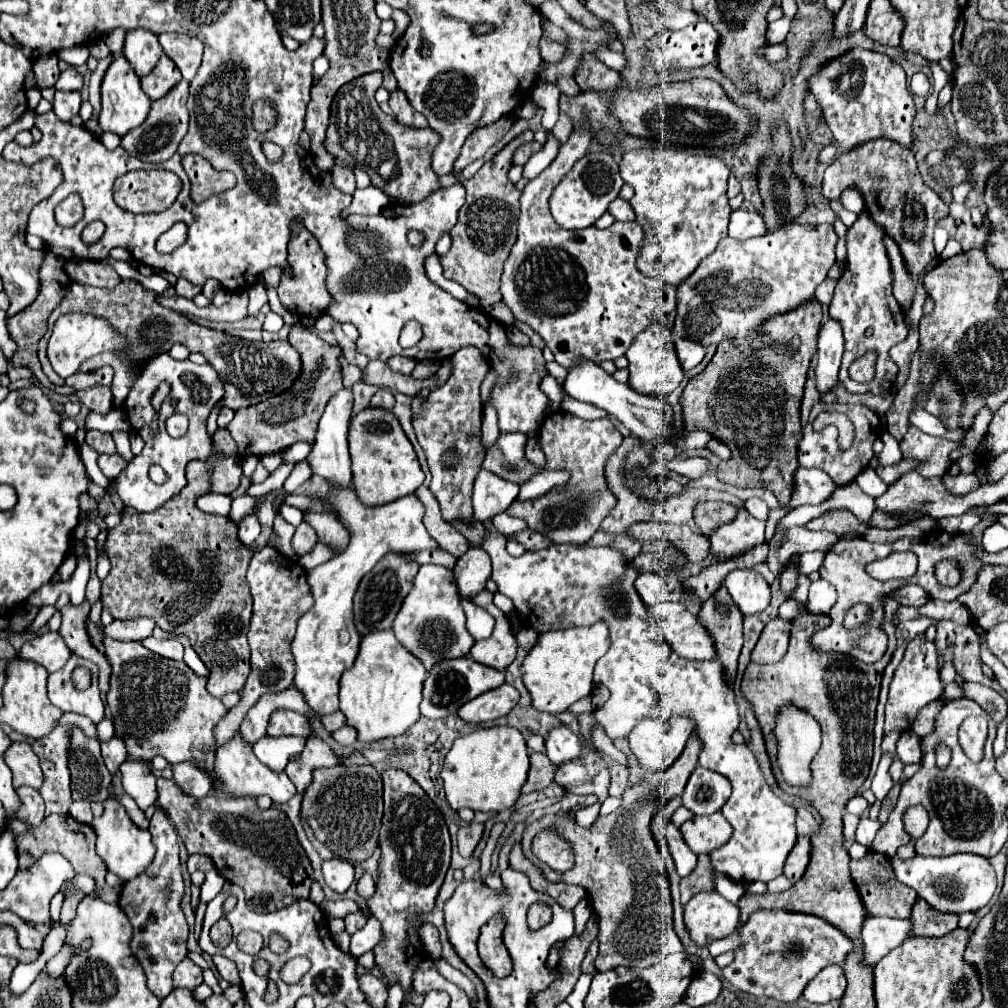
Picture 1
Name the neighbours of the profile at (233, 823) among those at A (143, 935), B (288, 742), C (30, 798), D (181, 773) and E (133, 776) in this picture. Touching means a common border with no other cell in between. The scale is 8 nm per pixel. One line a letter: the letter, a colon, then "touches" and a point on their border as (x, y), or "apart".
A: touches (171, 822)
B: apart
C: apart
D: touches (187, 793)
E: touches (156, 791)

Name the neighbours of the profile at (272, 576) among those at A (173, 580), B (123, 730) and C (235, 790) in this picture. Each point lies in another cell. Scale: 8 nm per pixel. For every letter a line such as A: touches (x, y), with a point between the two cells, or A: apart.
A: touches (250, 621)
B: touches (215, 727)
C: touches (227, 741)

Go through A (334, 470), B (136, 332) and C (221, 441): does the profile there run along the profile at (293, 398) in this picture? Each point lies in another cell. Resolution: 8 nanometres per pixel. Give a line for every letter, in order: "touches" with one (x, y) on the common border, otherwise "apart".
A: touches (323, 413)
B: touches (285, 389)
C: touches (233, 439)

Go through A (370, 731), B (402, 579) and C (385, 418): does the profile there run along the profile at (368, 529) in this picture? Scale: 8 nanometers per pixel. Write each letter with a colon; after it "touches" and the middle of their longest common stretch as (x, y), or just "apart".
A: touches (347, 669)
B: touches (359, 583)
C: touches (380, 504)

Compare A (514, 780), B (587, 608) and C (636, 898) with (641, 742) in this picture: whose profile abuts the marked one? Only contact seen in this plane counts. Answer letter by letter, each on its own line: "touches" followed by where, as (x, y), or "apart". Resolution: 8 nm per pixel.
A: apart
B: touches (664, 719)
C: touches (675, 759)

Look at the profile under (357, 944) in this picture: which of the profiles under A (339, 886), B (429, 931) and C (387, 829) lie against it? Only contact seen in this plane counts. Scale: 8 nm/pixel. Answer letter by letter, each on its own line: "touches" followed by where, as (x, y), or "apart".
A: apart
B: apart
C: touches (380, 929)

